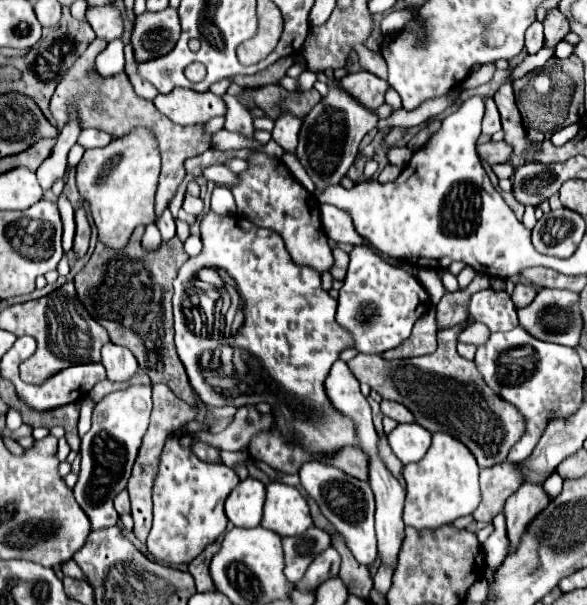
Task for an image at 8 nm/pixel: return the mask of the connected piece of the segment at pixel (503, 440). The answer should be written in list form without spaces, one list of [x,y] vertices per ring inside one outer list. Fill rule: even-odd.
[[[463,326],[439,330],[439,348],[429,356],[383,360],[373,354],[357,354],[347,366],[359,382],[369,384],[383,400],[401,402],[413,412],[415,422],[429,432],[451,434],[473,452],[481,468],[489,468],[505,462],[507,452],[521,440],[525,434],[525,416],[513,404],[491,392],[475,362],[461,360],[457,354],[457,336],[461,330]]]

